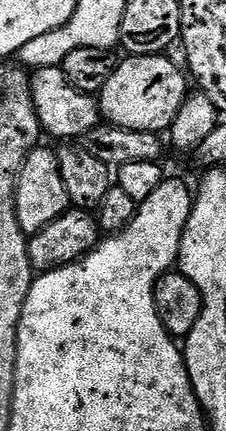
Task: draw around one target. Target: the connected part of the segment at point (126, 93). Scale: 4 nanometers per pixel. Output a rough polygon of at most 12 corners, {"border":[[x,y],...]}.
{"border":[[163,53],[125,57],[100,89],[124,130],[167,131],[190,93]]}

